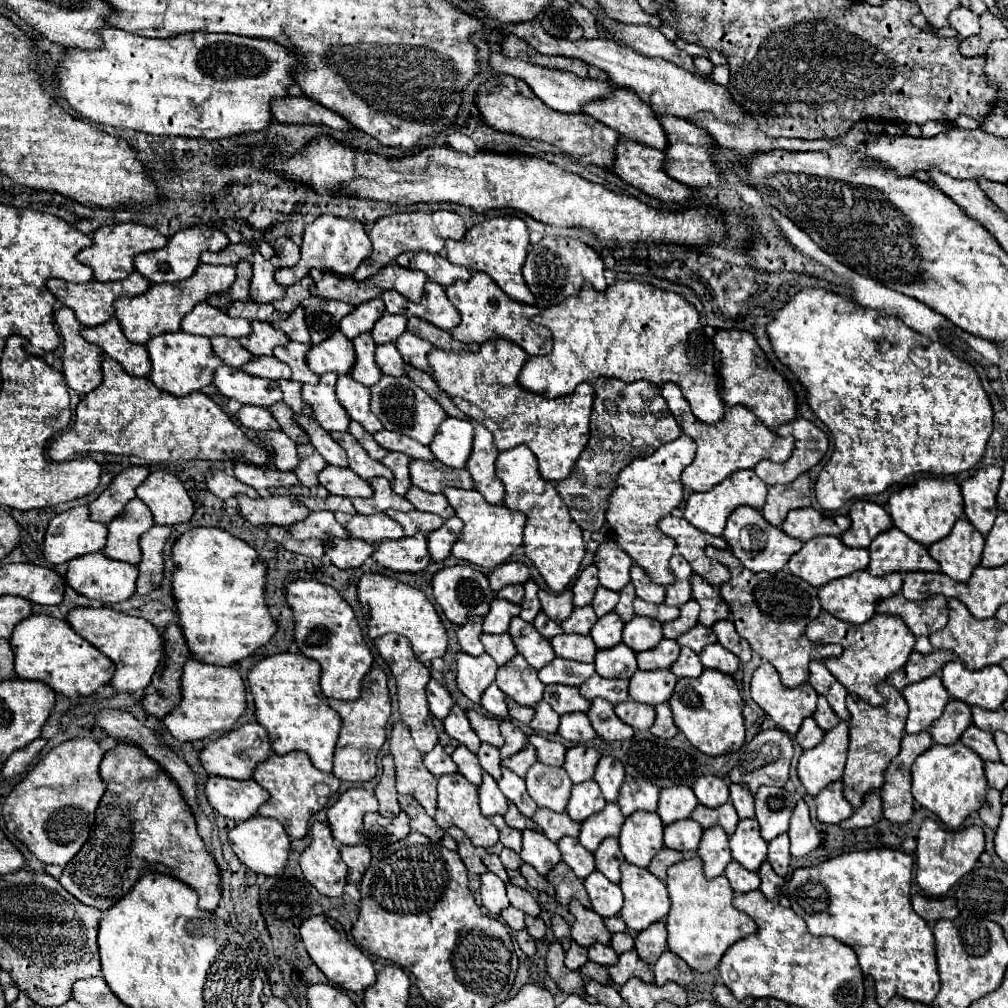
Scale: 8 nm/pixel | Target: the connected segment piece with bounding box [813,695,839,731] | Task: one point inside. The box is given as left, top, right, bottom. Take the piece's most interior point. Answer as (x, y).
(825, 716)

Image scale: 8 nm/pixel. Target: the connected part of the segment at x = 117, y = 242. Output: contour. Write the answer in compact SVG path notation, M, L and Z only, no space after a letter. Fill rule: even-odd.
M119 223L119 225L99 227L93 235L93 245L79 251L77 259L81 263L93 267L93 277L97 281L121 281L133 273L133 269L135 269L133 259L139 253L155 251L165 245L167 245L167 239L153 227L145 227L145 225L137 225L137 223Z

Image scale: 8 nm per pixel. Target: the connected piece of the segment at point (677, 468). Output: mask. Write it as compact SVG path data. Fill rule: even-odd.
M679 435L675 441L659 447L649 457L633 459L617 477L617 489L609 499L607 523L615 533L615 541L619 549L623 549L639 567L643 567L649 577L667 587L675 583L675 575L669 569L669 559L675 551L675 543L663 531L659 531L657 523L667 517L675 507L683 501L683 483L681 473L693 461L697 445L689 435Z

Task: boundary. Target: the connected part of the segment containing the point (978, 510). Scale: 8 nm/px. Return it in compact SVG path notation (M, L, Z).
M981 467L977 473L961 483L965 499L965 515L973 527L987 535L997 515L997 487L1001 483L1001 467Z

